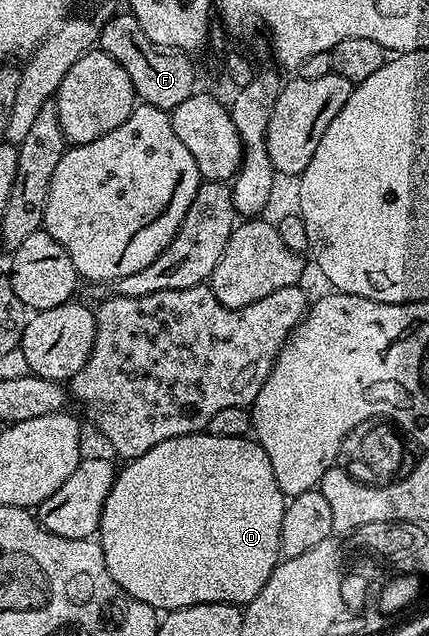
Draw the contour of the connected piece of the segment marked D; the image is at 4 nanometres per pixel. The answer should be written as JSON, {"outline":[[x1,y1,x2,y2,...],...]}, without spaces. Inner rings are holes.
{"outline":[[207,431,182,435,174,439,166,439,166,443,158,443,158,447,150,447,146,455,131,458,125,469,121,468,116,474,116,481,110,487,110,495,106,495,106,503,102,507,102,519,98,530,98,540,106,567,124,592,134,599,152,606,157,611,171,611,181,609,187,605,201,605,202,603,218,603,225,601,227,605,247,606,266,587,266,579,276,570,282,560,280,552,280,536,282,535,282,515,286,498,278,487,278,479,274,479,274,467,270,467,270,459,260,442,248,437,222,439,218,435,210,435]]}

